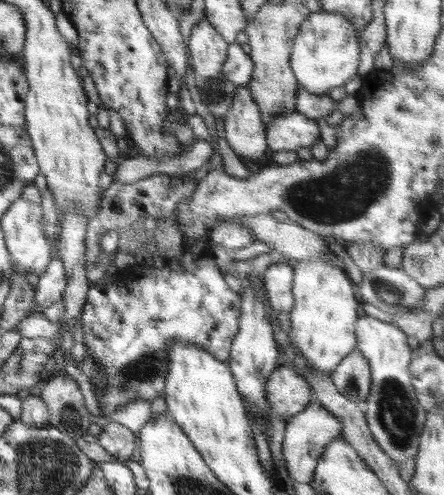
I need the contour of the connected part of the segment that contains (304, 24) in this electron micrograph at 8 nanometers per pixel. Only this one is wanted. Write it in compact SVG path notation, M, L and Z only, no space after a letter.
M314 10L301 22L291 50L290 66L299 87L314 95L326 95L358 77L359 35L343 14Z

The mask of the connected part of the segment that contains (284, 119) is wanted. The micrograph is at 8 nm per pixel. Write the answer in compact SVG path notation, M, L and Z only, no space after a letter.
M298 112L275 114L266 124L267 146L273 151L295 151L312 148L319 140L320 130L314 119Z

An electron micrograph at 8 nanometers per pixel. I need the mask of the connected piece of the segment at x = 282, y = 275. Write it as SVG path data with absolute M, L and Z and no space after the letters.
M296 260L288 263L273 263L263 273L264 288L268 296L269 306L278 312L291 313L295 301L292 295L294 267Z

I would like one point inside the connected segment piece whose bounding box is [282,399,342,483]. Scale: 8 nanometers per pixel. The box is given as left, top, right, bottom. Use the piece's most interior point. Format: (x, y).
(307, 433)

